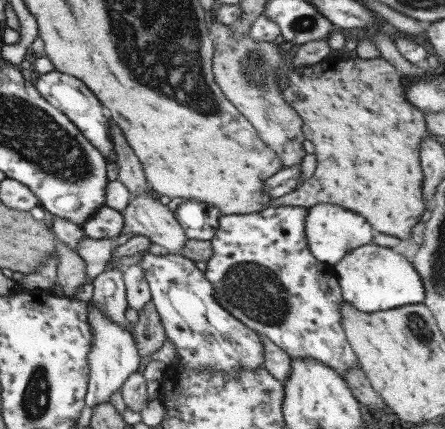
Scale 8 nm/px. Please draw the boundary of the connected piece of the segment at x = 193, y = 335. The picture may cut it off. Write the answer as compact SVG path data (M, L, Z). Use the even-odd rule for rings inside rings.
M145 251L139 264L150 286L152 301L163 321L166 336L171 339L177 356L181 358L181 363L187 370L219 371L232 377L238 376L239 369L255 370L264 366L264 350L260 335L233 318L231 313L215 300L213 285L207 280L204 272L195 267L194 261L181 254L168 253L165 256L157 256Z

